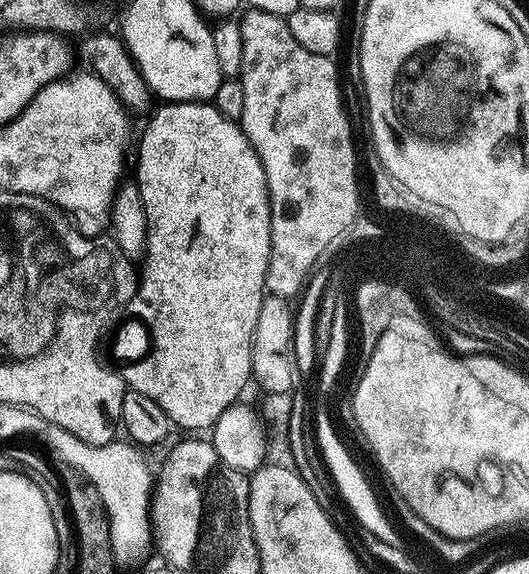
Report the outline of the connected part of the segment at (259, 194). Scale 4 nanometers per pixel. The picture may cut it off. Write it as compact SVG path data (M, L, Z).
M178 101L164 103L147 118L148 126L140 137L140 154L136 157L136 177L134 184L140 188L142 207L146 207L146 251L142 268L138 273L138 288L148 297L148 305L152 309L144 309L148 313L148 321L152 321L152 329L156 329L156 353L144 361L144 365L136 365L136 369L128 369L125 386L131 392L147 395L166 411L169 422L181 430L204 429L211 430L213 423L226 411L226 407L237 404L241 400L240 392L252 381L252 336L258 323L258 311L262 307L266 290L264 280L270 263L270 231L272 230L272 212L268 198L268 184L262 163L254 151L254 147L246 139L244 130L237 122L222 115L215 104L202 101Z

